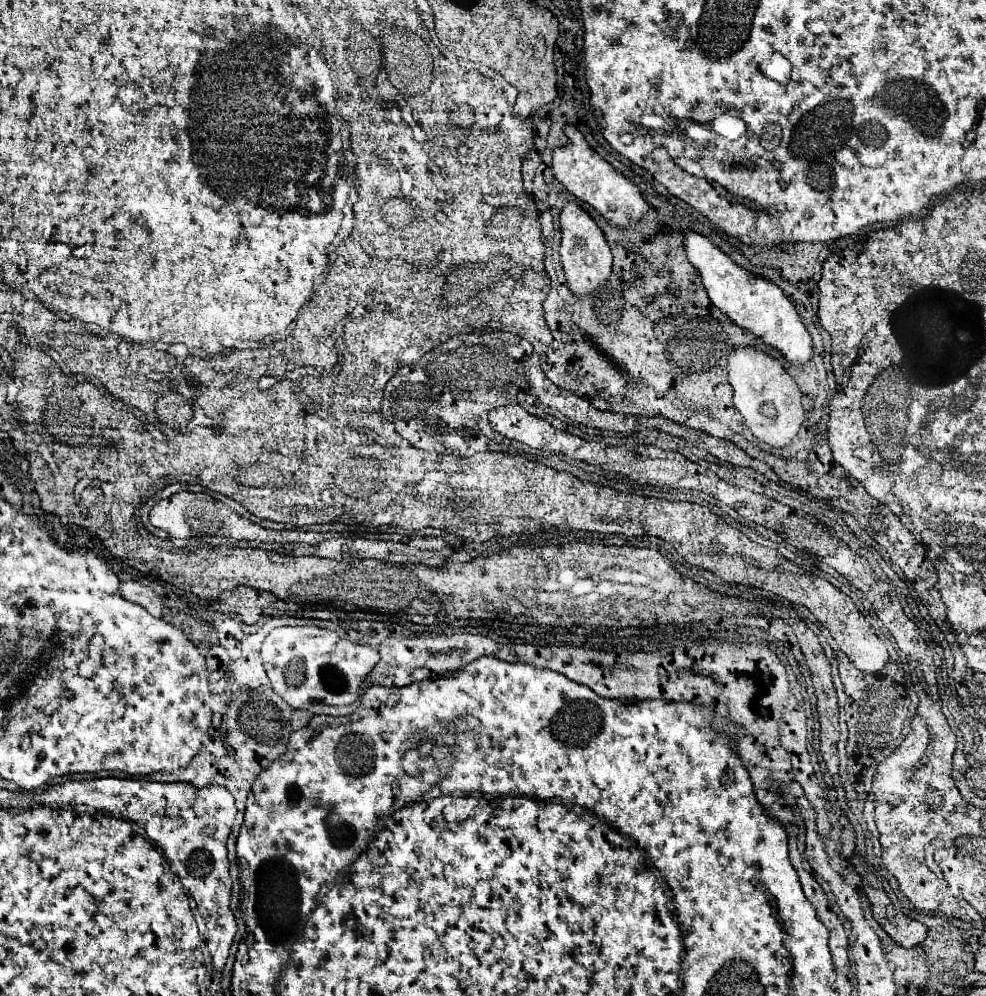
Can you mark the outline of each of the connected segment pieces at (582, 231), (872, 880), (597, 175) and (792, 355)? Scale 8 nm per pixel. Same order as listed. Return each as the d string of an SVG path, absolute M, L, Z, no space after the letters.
M567 202L561 208L561 264L565 270L565 278L567 278L567 286L573 294L577 296L585 296L591 290L595 290L603 280L607 280L607 276L611 274L611 250L605 242L605 236L601 232L601 228L595 224L595 220L575 202Z
M873 828L875 832L873 834L863 834L857 838L857 850L859 850L859 860L857 860L857 872L861 874L863 882L863 892L867 894L869 902L871 902L871 910L873 910L873 916L875 920L881 924L881 928L897 942L901 944L903 948L913 948L917 944L921 944L927 936L927 928L909 918L905 912L903 912L903 906L905 906L905 896L903 892L899 892L899 884L897 880L891 876L891 872L883 866L883 852L879 850L879 834L877 834L877 828Z
M565 124L563 128L565 132L565 140L563 144L553 148L553 174L555 178L571 192L575 194L579 200L587 202L589 206L593 206L601 216L607 218L607 222L611 222L613 226L629 226L637 220L641 220L649 206L641 196L641 190L623 174L619 174L611 164L607 164L585 140L585 136L577 130L577 126L573 124Z
M691 230L685 232L685 254L687 254L687 260L697 268L711 302L719 310L723 310L735 324L751 330L767 346L777 348L789 364L799 366L811 358L813 354L811 336L805 330L795 306L791 304L791 300L783 294L783 290L777 284L737 266L709 238L705 238L703 234L691 232Z

